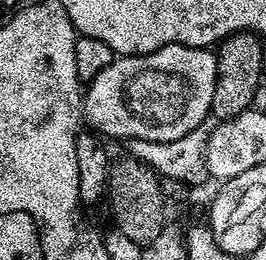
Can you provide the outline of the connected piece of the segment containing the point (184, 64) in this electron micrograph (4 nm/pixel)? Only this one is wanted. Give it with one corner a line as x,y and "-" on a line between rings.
172,43
171,45
163,45
159,49
155,49
146,55
122,55
114,58
111,65
107,65
107,69
103,69
103,73
99,73
99,77
88,80
87,90
83,95
83,119
86,124
96,134
102,137
110,135
113,139
122,139
128,141
135,138
142,138
143,141
151,141
152,143
180,143
189,135
201,122
206,118
210,118
213,110
213,98
215,97
215,81
217,80
217,57
212,50
203,47
188,47
187,45
179,45

